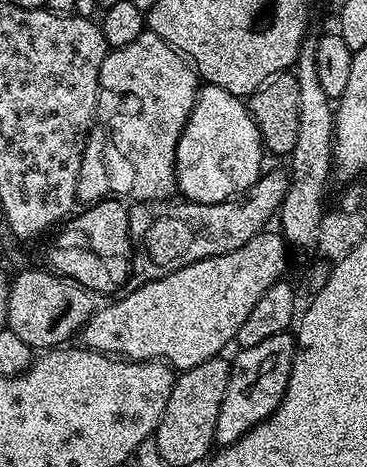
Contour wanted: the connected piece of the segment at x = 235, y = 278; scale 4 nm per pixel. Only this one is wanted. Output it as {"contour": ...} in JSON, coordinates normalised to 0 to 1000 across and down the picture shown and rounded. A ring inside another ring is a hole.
{"contour":[[[733,499],[695,503],[638,537],[510,565],[417,604],[381,608],[373,621],[308,642],[322,647],[256,662],[215,717],[218,730],[232,730],[229,747],[368,775],[436,771],[482,797],[594,764],[610,752],[602,747],[643,726],[662,685],[695,660],[695,642],[738,608],[779,593],[790,529],[763,499]]]}

